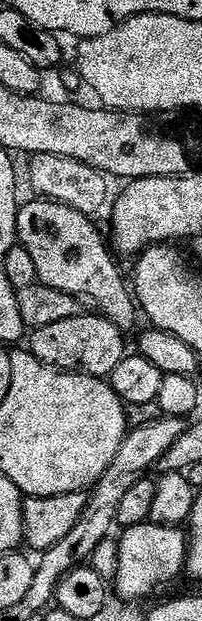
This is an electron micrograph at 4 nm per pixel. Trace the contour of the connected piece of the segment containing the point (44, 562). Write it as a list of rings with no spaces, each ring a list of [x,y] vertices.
[[[149,418],[141,424],[135,425],[128,431],[123,442],[119,445],[117,453],[114,454],[113,460],[107,466],[101,477],[96,479],[93,489],[94,496],[89,498],[85,506],[83,517],[81,517],[75,526],[65,535],[55,546],[48,547],[38,559],[35,580],[40,587],[55,587],[60,580],[77,566],[80,562],[86,561],[106,538],[113,524],[116,525],[120,502],[124,499],[125,493],[129,492],[138,477],[149,466],[153,465],[167,450],[172,449],[179,435],[179,428],[172,423],[172,419]]]

